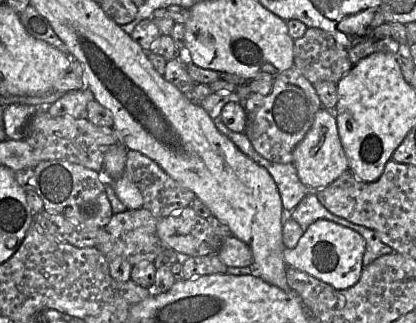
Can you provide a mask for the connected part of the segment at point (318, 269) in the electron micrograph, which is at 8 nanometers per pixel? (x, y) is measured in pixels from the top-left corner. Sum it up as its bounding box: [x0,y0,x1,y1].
[283,219,366,289]

